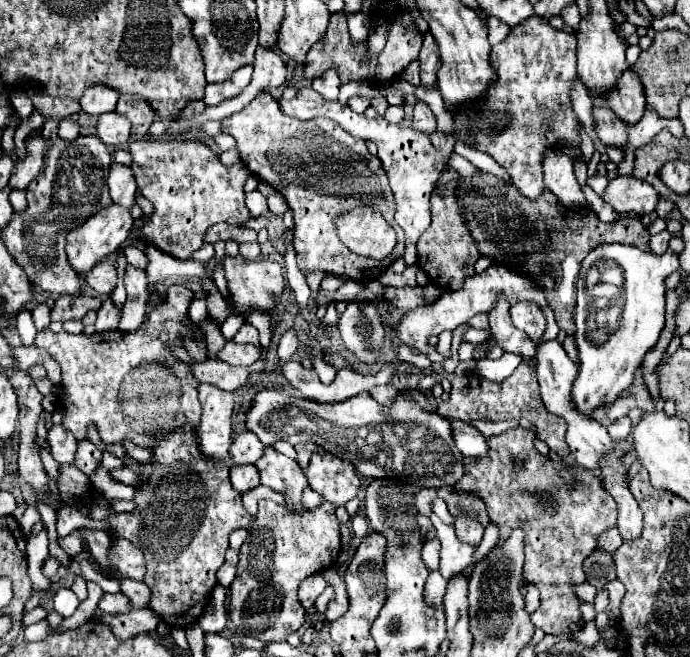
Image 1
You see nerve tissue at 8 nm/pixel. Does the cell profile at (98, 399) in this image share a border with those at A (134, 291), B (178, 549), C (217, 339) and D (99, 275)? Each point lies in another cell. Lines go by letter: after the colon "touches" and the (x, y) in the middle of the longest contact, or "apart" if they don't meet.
A: touches (141, 322)
B: touches (171, 433)
C: touches (205, 340)
D: apart

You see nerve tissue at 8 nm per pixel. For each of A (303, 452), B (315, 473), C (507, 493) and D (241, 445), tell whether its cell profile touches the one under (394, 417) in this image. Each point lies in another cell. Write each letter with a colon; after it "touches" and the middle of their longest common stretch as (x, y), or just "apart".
A: touches (308, 440)
B: touches (342, 458)
C: touches (463, 472)
D: touches (256, 435)

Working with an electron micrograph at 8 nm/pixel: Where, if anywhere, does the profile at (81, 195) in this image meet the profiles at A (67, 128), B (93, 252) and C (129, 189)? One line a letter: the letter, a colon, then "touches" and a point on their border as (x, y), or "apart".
A: touches (64, 139)
B: touches (73, 229)
C: touches (107, 184)

